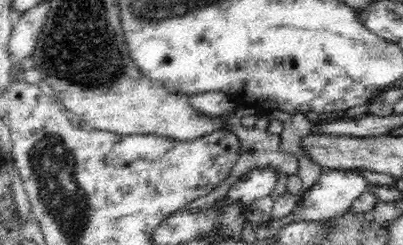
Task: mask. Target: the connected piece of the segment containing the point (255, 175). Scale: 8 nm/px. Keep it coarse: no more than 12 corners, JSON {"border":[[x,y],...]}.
{"border":[[252,169],[237,178],[228,200],[248,206],[272,196],[277,170]]}

